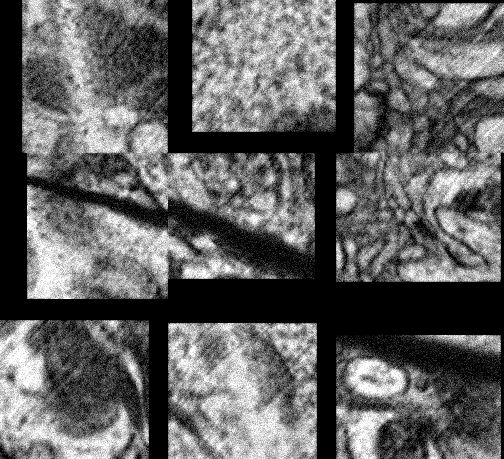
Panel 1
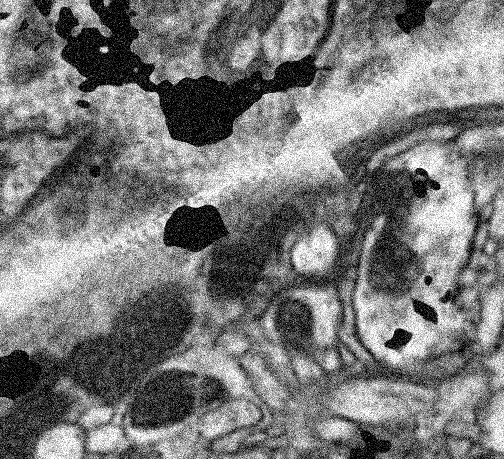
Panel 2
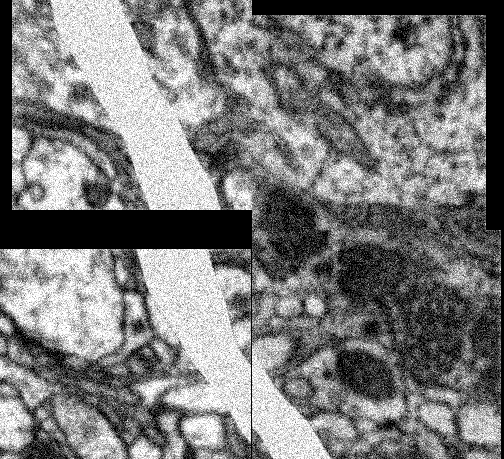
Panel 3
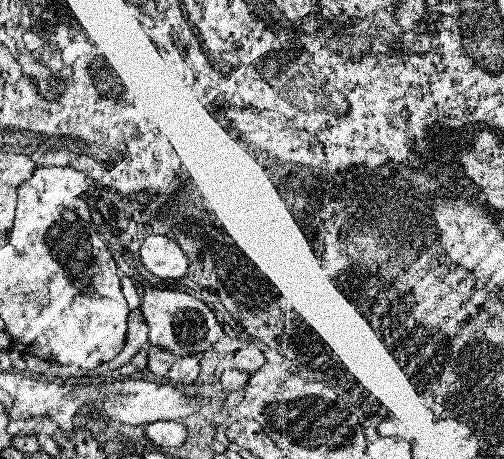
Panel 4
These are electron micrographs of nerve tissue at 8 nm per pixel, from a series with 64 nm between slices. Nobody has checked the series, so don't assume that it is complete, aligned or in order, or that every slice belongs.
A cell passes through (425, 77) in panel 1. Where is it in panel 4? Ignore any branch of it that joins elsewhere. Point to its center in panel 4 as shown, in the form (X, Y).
(31, 399)

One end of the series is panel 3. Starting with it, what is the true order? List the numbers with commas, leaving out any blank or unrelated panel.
3, 4, 2, 1

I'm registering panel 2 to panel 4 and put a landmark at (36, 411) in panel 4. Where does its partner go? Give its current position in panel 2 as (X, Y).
(448, 411)

